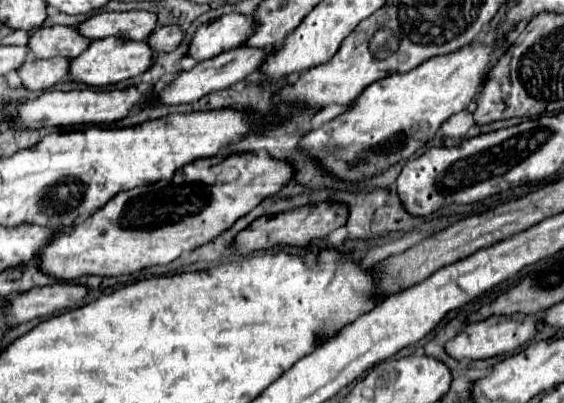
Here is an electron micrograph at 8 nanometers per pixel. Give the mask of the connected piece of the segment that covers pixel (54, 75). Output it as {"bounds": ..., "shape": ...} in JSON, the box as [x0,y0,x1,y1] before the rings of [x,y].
{"bounds":[16,56,68,92],"shape":[[[28,56],[26,62],[16,70],[22,86],[32,92],[42,92],[54,86],[60,80],[68,78],[68,58],[50,58],[50,60],[38,60]]]}

